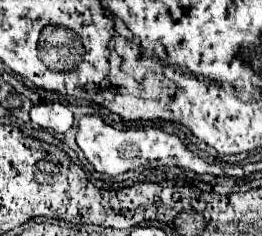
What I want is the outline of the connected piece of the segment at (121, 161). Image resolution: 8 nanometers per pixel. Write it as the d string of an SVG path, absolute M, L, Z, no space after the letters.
M83 116L79 120L77 146L83 150L85 158L93 164L93 168L107 176L117 176L127 170L135 170L153 160L169 160L171 166L181 166L181 168L187 168L199 174L205 170L205 162L201 162L193 152L189 152L177 136L167 134L159 128L115 130L113 126L103 122L99 116Z

